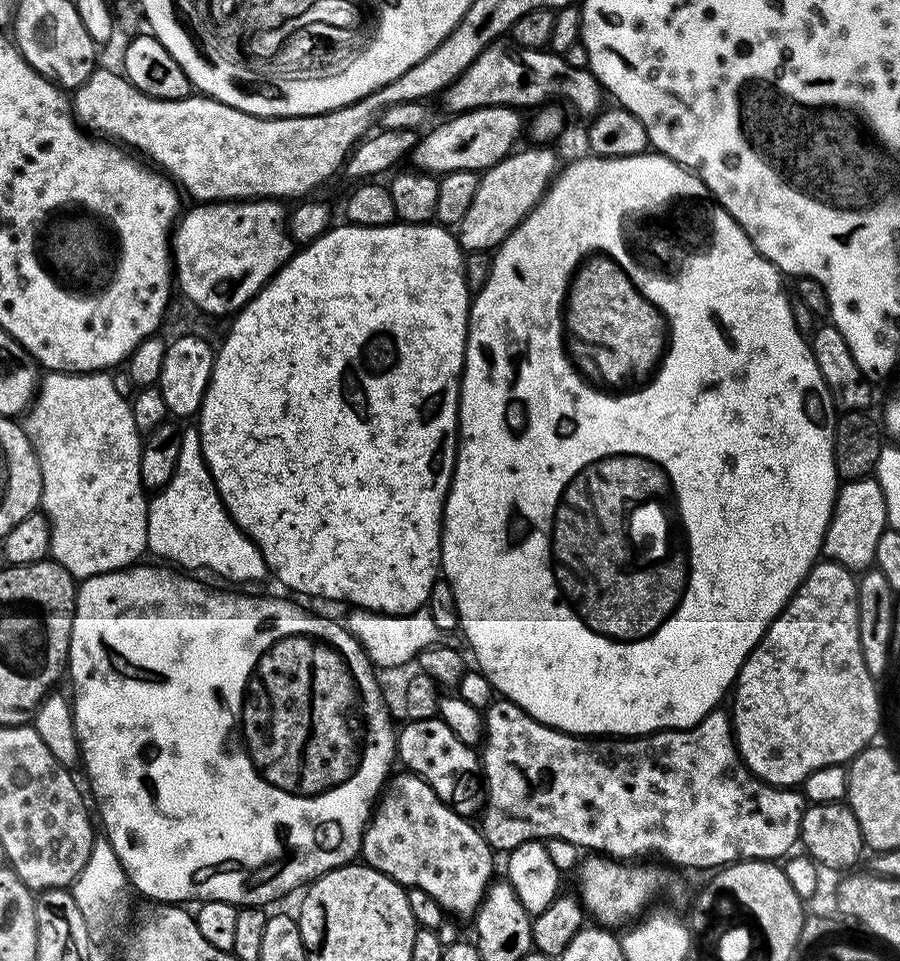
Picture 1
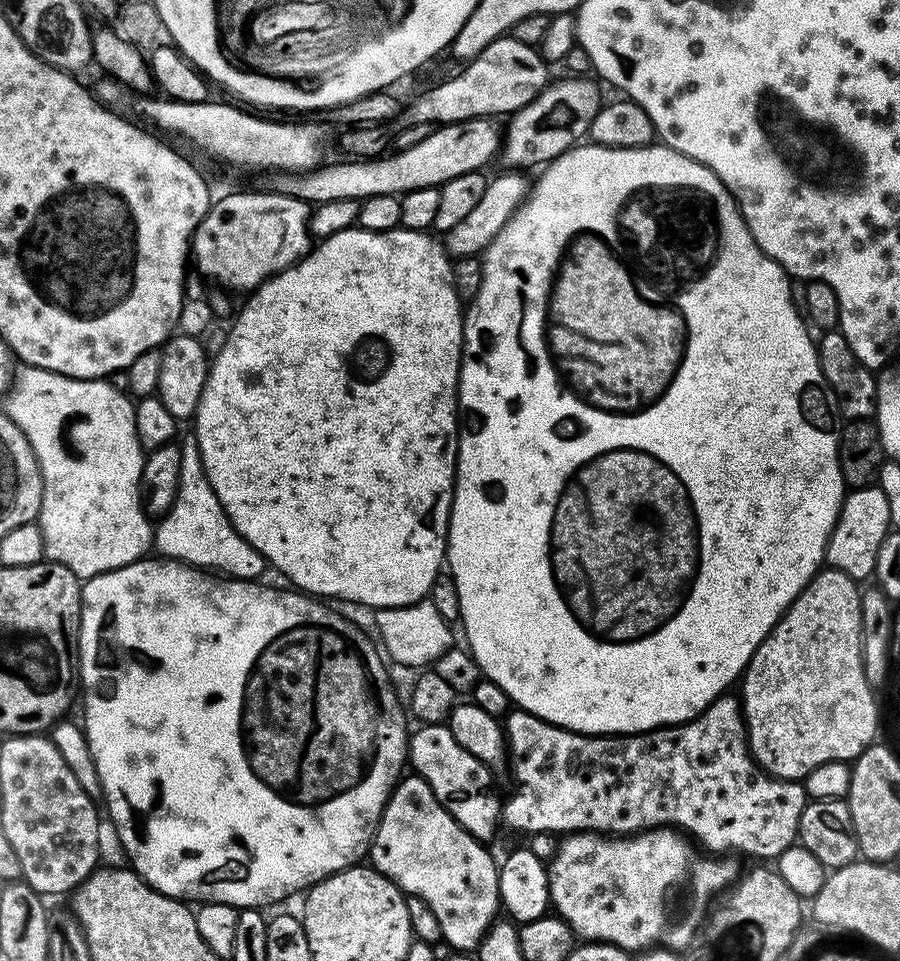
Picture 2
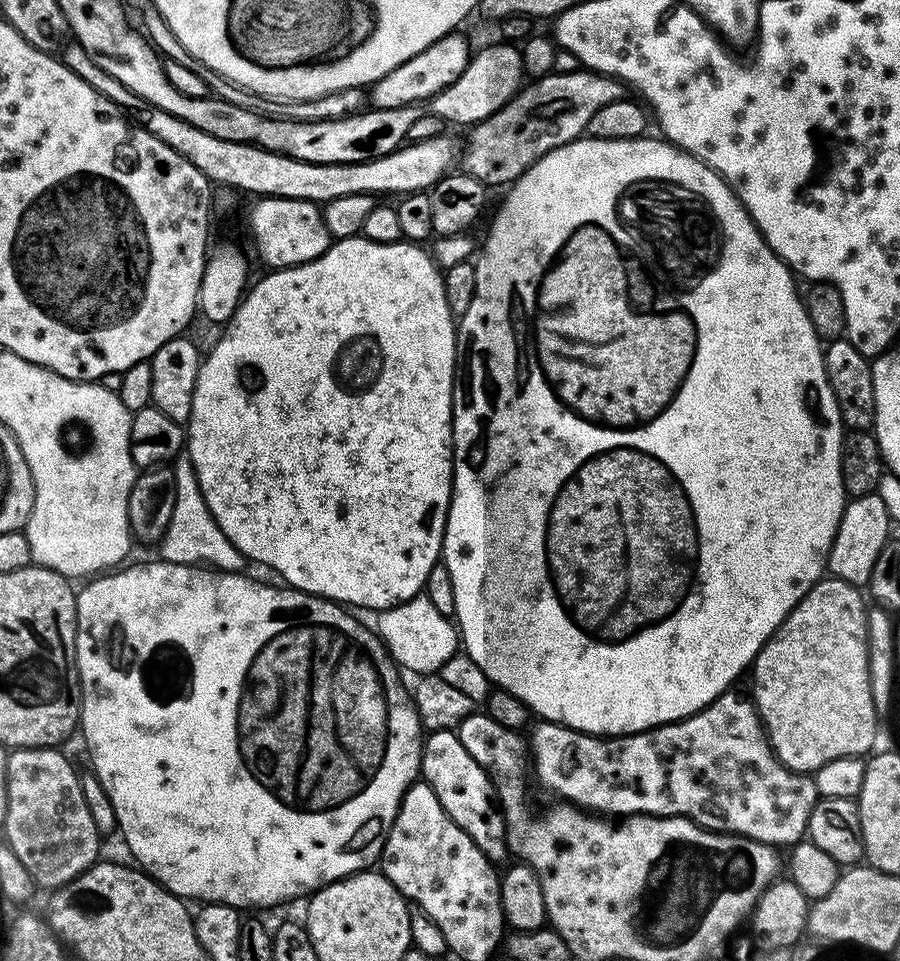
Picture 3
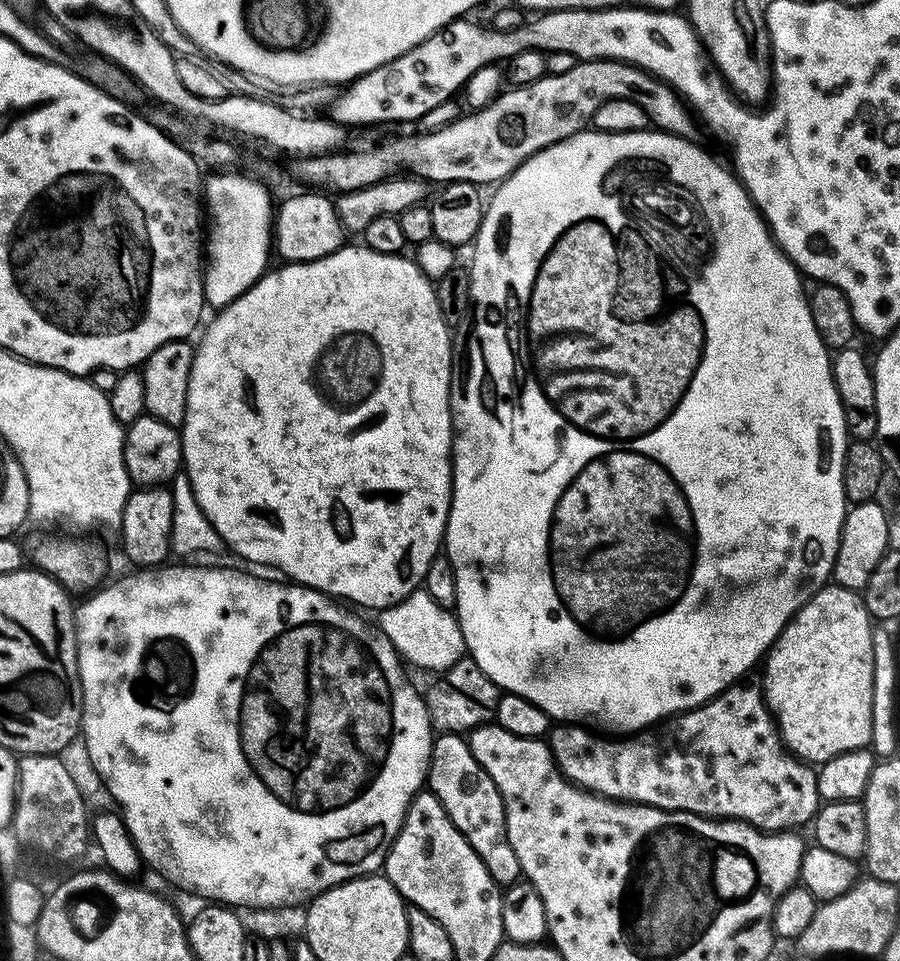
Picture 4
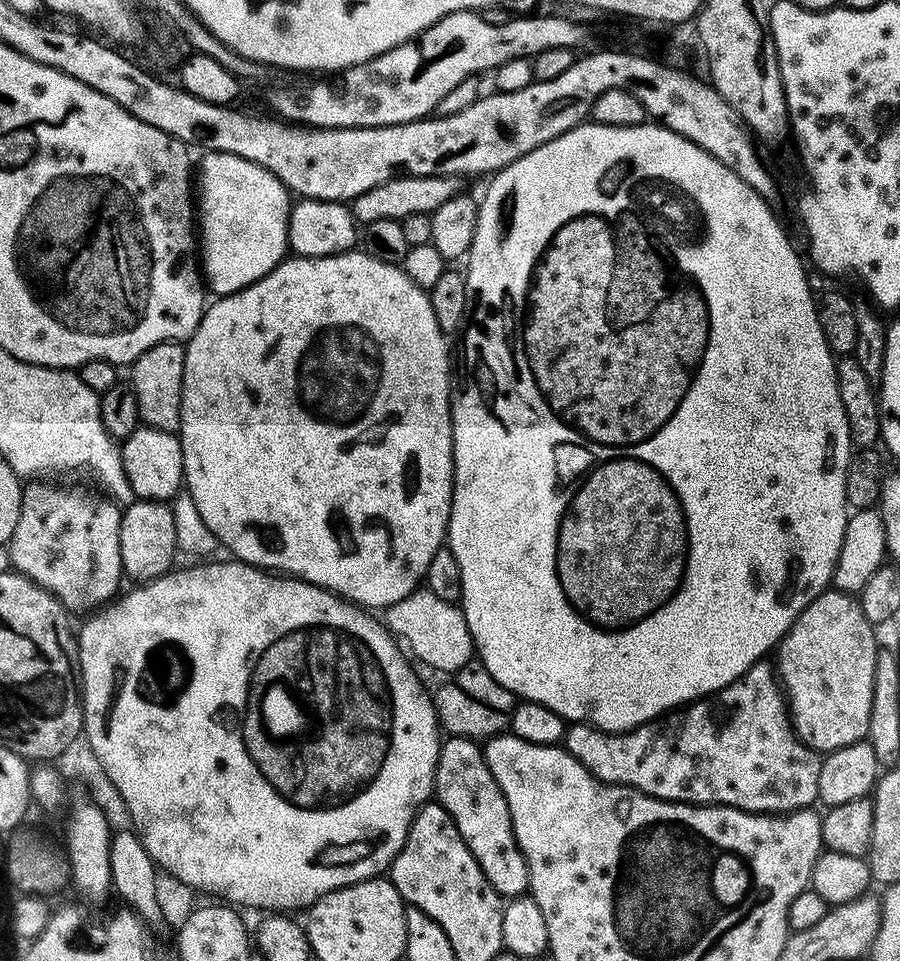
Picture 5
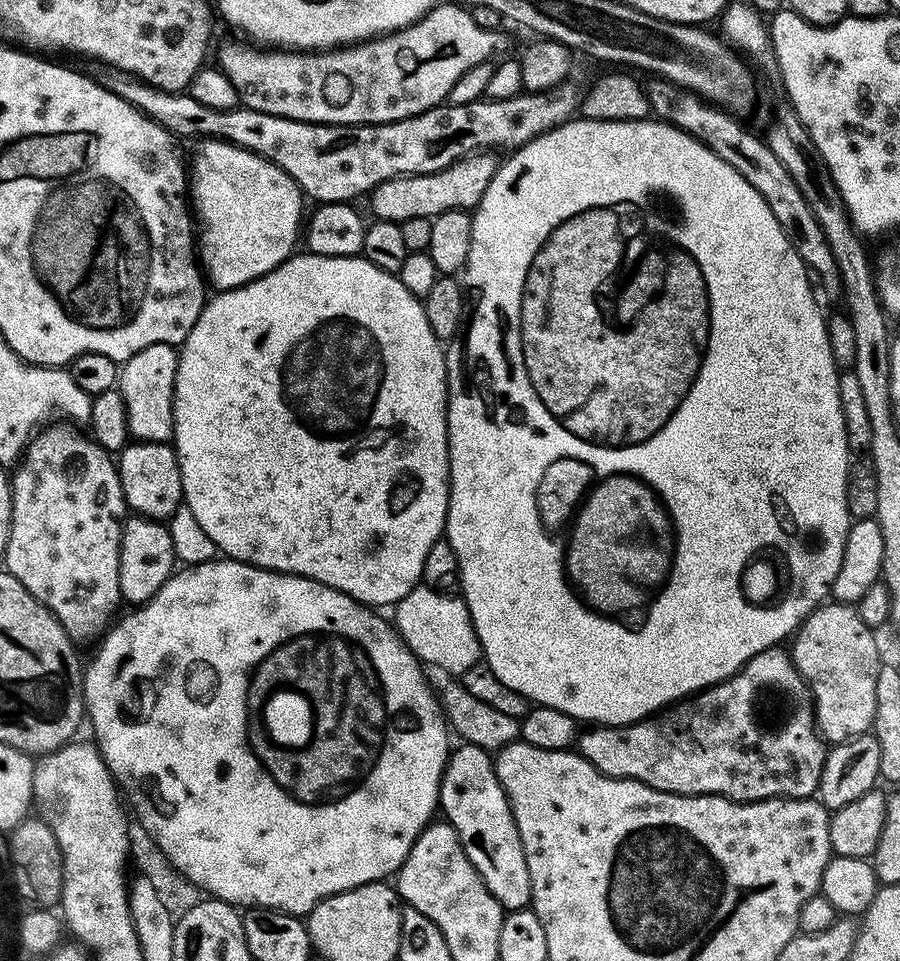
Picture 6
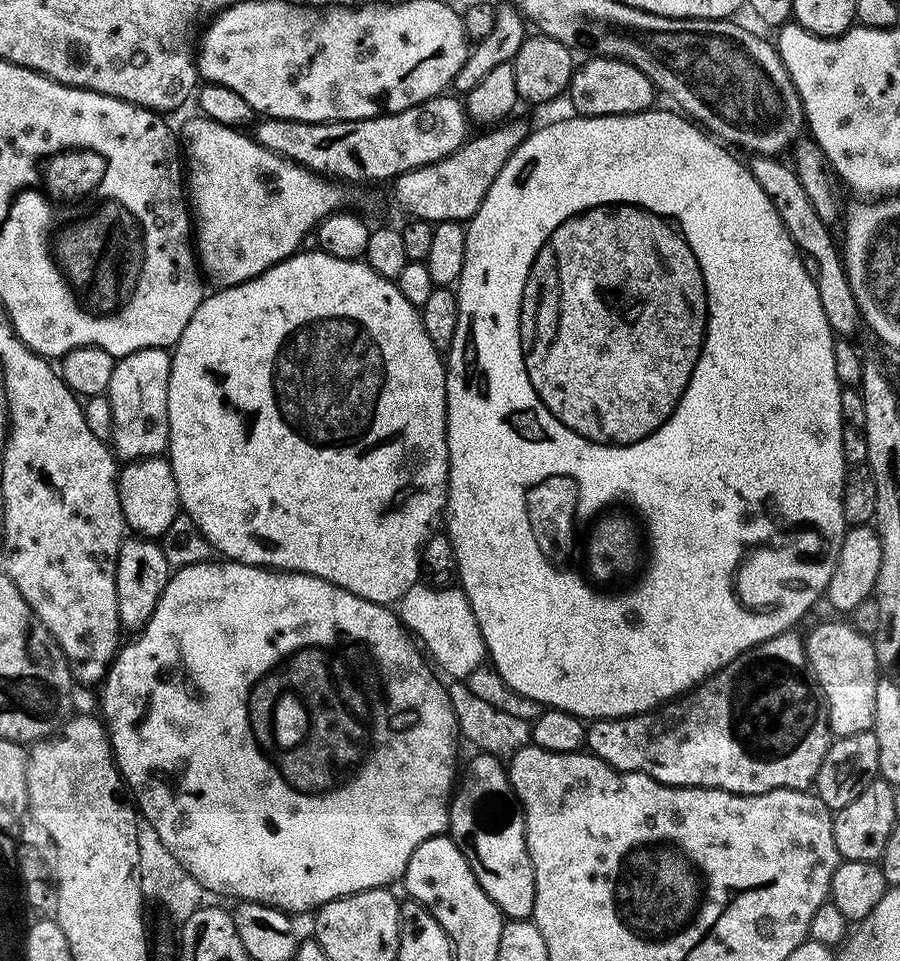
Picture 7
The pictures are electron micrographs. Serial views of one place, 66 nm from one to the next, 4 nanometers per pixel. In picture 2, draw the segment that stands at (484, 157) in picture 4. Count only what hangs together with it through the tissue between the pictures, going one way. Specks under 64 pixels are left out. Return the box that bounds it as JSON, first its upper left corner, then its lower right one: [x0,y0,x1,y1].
[502,78,602,169]

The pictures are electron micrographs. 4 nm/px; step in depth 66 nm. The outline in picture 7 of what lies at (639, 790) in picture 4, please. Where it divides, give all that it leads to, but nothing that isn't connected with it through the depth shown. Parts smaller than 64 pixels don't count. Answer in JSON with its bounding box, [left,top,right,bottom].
[586,630,834,796]

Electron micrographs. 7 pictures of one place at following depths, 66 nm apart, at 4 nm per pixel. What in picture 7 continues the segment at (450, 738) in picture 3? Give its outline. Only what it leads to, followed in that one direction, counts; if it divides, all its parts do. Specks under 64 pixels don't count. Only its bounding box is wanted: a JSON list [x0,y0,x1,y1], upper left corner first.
[447,751,536,920]

